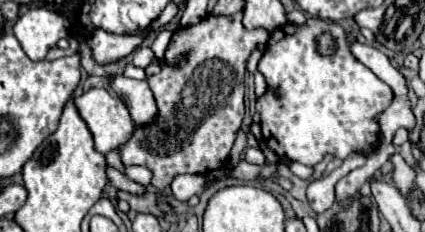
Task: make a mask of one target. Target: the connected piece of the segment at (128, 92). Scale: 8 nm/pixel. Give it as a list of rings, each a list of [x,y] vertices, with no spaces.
[[[112,75],[108,81],[118,97],[126,103],[136,125],[150,125],[156,119],[156,101],[146,81],[130,81],[124,75]]]

